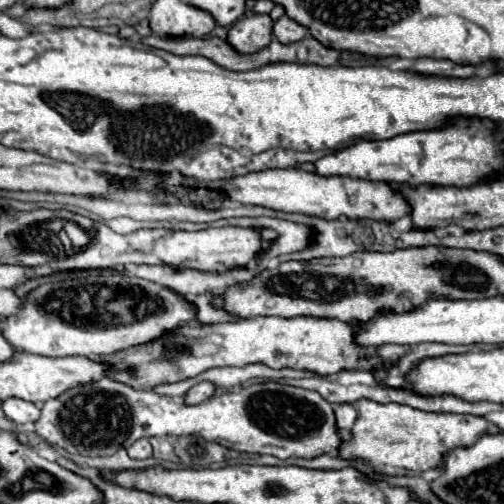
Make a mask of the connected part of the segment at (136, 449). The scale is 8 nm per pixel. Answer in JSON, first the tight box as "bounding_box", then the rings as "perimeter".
{"bounding_box":[127,439,151,459],"perimeter":[[[139,439],[139,441],[135,441],[135,443],[127,449],[127,453],[129,453],[129,457],[133,457],[133,459],[147,459],[147,457],[151,457],[151,443],[149,443],[149,439]]]}

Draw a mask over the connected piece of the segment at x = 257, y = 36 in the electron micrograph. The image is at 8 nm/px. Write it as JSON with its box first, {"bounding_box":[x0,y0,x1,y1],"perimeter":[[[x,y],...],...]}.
{"bounding_box":[227,15,273,55],"perimeter":[[[245,15],[229,27],[227,43],[231,43],[231,47],[243,55],[253,55],[255,51],[267,47],[267,43],[273,39],[271,27],[273,21],[269,15]]]}

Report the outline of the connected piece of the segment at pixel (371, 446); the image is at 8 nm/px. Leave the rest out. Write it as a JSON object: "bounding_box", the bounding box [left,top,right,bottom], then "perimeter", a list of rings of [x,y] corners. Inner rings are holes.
{"bounding_box":[335,399,501,475],"perimeter":[[[367,399],[339,405],[335,415],[343,439],[339,455],[345,459],[363,459],[383,475],[419,475],[439,467],[451,447],[467,447],[467,443],[475,443],[479,435],[495,435],[495,431],[501,431],[491,421],[475,415],[429,413],[399,403],[381,405]]]}

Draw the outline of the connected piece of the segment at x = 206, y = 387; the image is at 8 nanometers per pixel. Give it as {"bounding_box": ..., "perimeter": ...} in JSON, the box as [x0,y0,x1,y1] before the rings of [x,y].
{"bounding_box":[183,381,215,403],"perimeter":[[[203,381],[203,383],[199,383],[199,385],[195,385],[195,387],[191,387],[191,389],[187,391],[183,403],[201,403],[201,401],[209,399],[209,397],[213,395],[213,391],[215,391],[215,385]]]}

